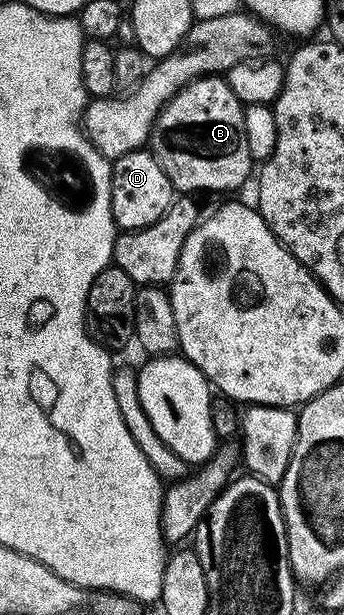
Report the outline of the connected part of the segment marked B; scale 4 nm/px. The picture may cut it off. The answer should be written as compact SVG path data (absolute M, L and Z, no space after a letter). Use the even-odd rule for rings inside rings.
M224 76L196 78L165 104L152 126L150 151L176 192L236 190L247 180L254 163L246 145L244 108Z

